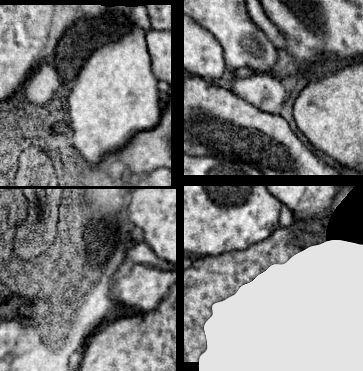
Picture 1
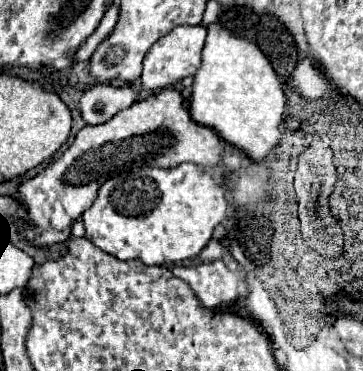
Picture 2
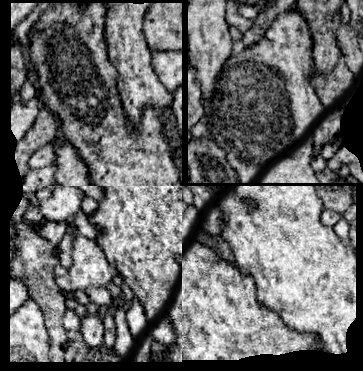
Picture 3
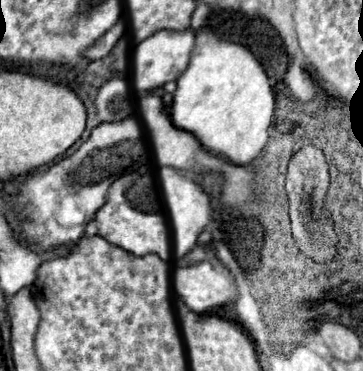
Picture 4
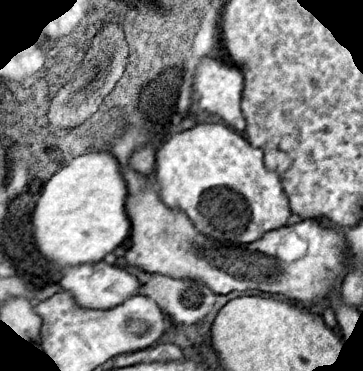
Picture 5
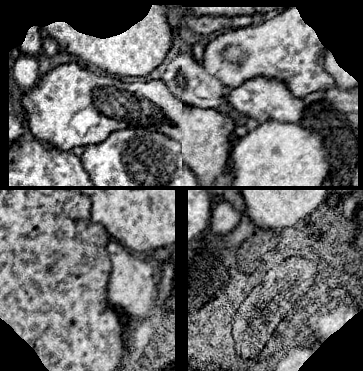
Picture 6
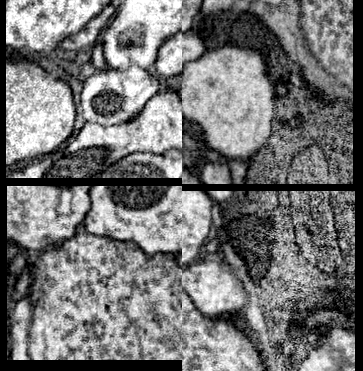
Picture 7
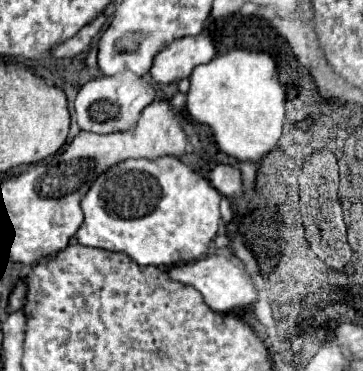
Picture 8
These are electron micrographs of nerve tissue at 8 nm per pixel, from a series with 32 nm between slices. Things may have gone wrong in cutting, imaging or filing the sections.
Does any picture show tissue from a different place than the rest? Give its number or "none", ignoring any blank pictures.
3

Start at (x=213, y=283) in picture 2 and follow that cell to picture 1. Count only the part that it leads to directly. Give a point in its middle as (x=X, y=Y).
(x=147, y=287)

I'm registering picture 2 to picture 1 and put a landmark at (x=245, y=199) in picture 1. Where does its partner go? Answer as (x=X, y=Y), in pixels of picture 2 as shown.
(x=119, y=209)

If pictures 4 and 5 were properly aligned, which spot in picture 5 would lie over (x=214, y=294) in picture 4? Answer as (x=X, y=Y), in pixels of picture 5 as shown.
(x=218, y=76)

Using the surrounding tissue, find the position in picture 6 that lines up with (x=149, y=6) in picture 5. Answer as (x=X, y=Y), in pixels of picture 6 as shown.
(x=208, y=370)

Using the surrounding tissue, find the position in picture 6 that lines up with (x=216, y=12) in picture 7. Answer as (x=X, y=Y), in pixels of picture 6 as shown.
(x=331, y=105)

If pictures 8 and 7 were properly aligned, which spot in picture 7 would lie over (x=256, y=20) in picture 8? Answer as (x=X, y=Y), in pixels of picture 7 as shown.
(x=245, y=18)

